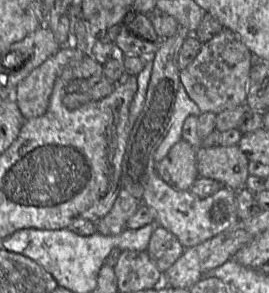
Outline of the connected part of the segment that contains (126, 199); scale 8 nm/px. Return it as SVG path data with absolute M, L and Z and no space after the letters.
M121 188L111 210L96 221L96 232L104 236L114 236L128 229L127 222L135 214L140 204L141 201Z

